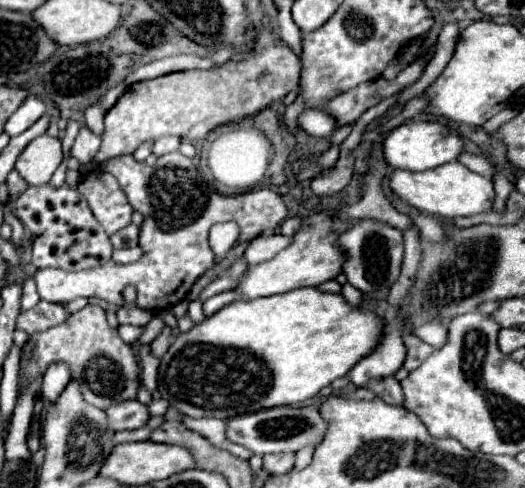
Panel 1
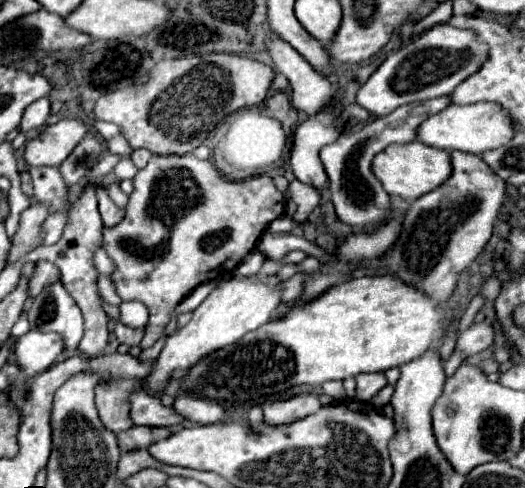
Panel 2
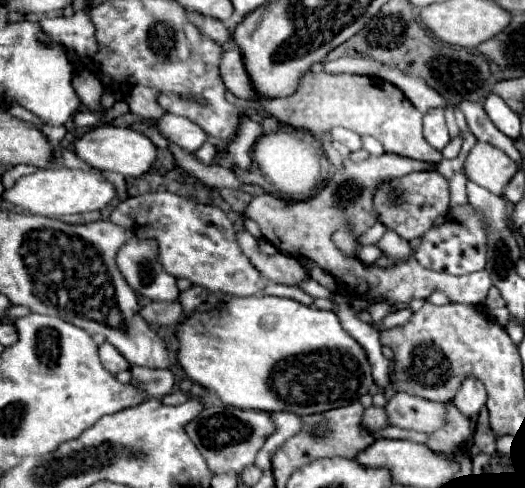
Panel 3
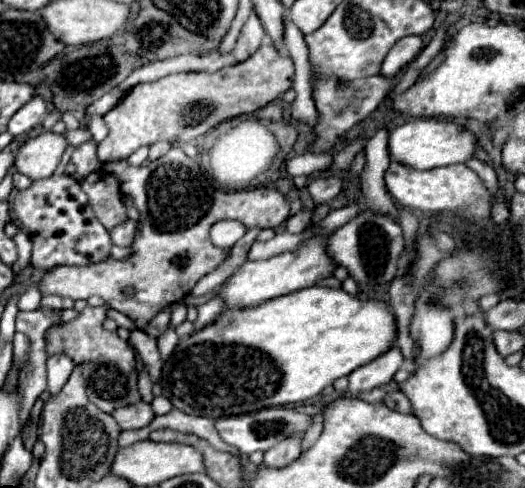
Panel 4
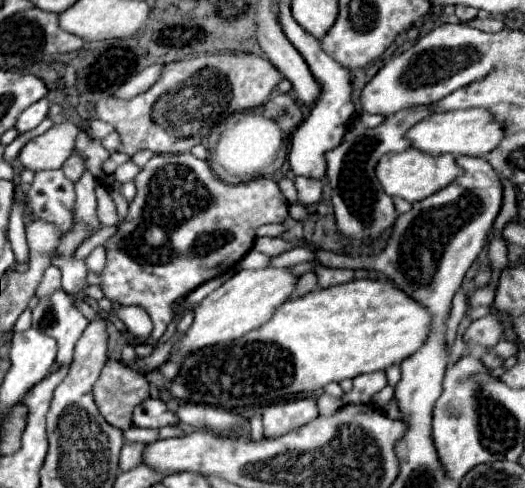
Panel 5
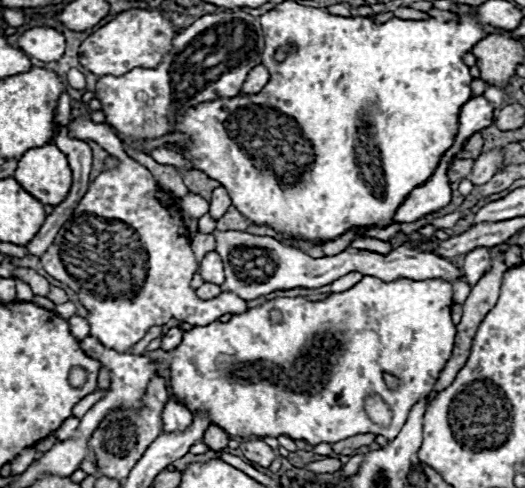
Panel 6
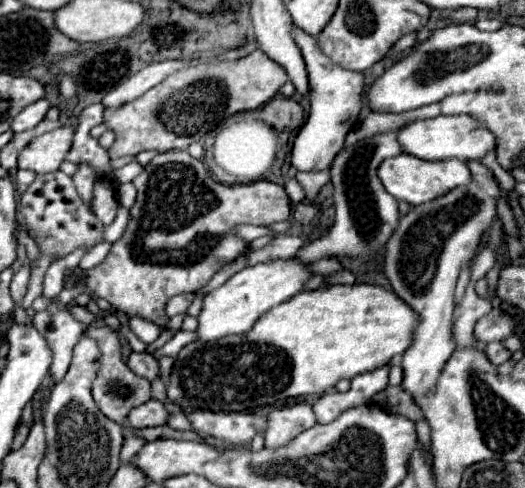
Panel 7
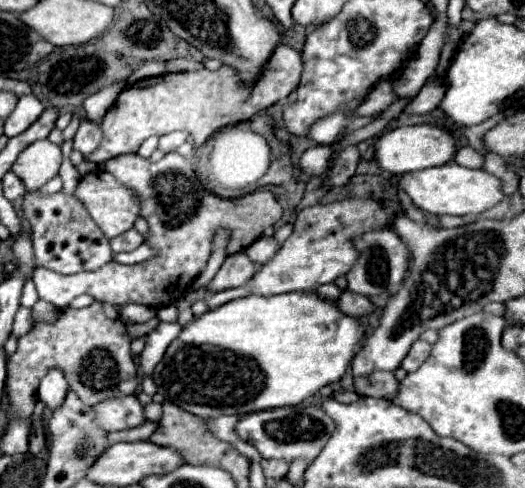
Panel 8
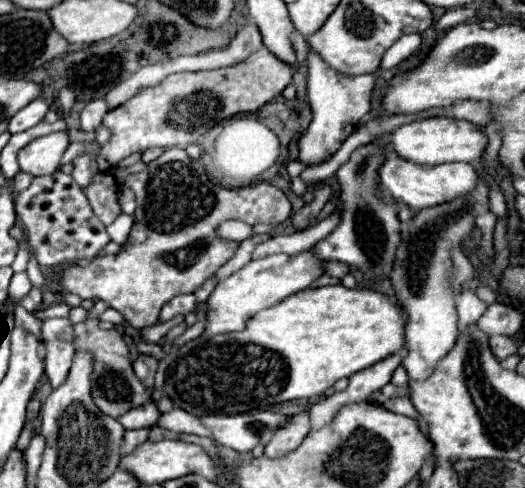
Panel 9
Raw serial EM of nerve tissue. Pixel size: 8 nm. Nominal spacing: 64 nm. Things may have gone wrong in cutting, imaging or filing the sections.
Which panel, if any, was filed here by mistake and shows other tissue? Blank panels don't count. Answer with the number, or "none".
6

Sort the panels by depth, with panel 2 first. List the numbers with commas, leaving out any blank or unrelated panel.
2, 5, 7, 9, 4, 1, 8, 3

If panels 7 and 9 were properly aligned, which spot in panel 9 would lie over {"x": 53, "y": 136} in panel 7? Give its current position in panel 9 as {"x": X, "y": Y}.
{"x": 53, "y": 136}

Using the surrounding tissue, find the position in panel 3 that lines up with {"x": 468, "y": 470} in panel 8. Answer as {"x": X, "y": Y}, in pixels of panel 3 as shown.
{"x": 56, "y": 470}

